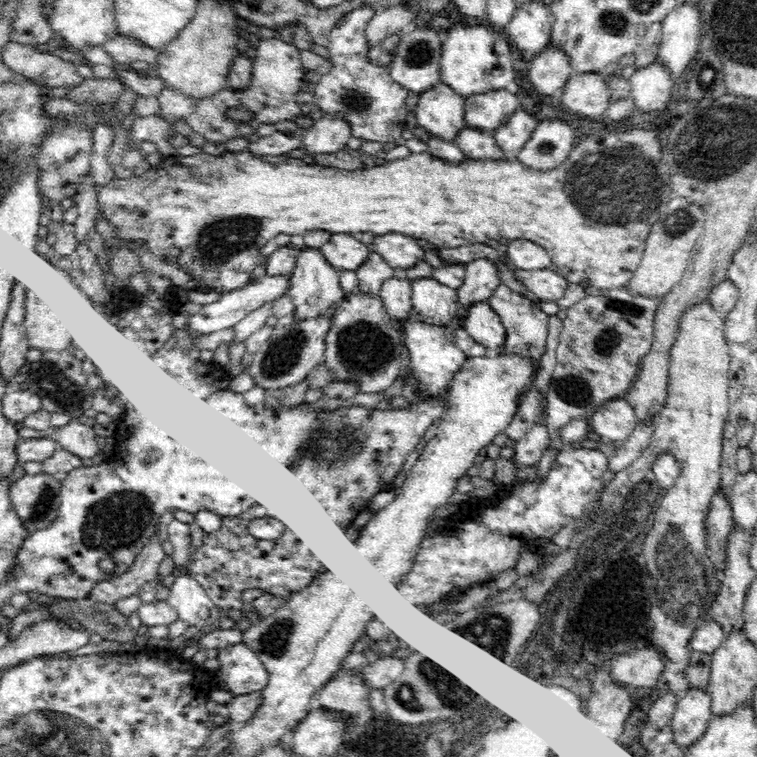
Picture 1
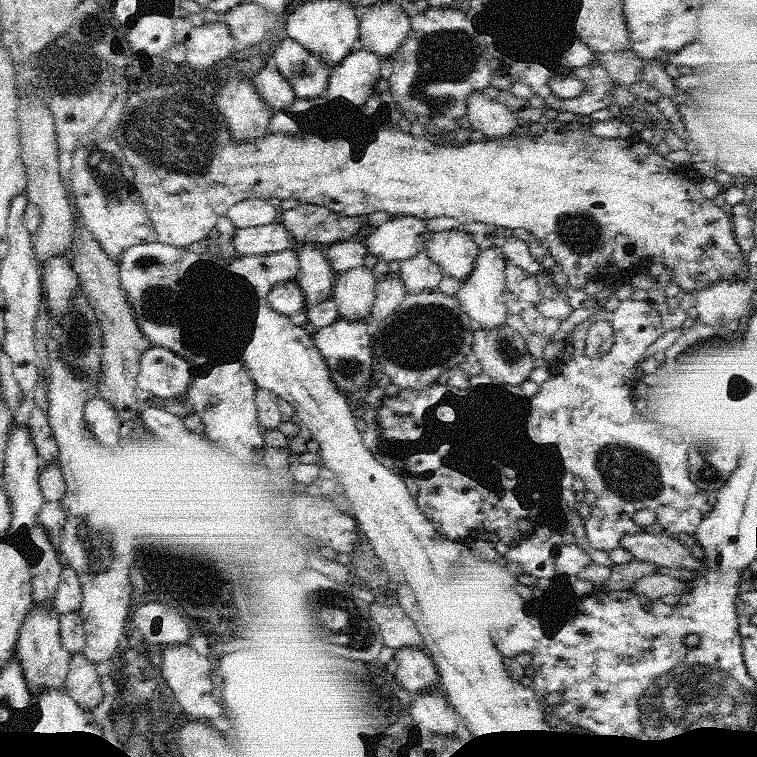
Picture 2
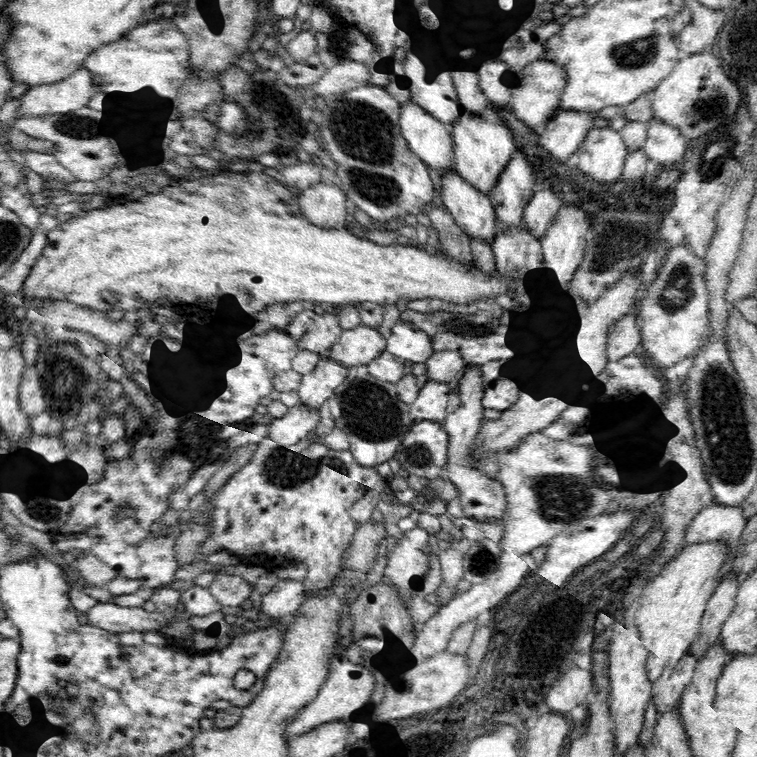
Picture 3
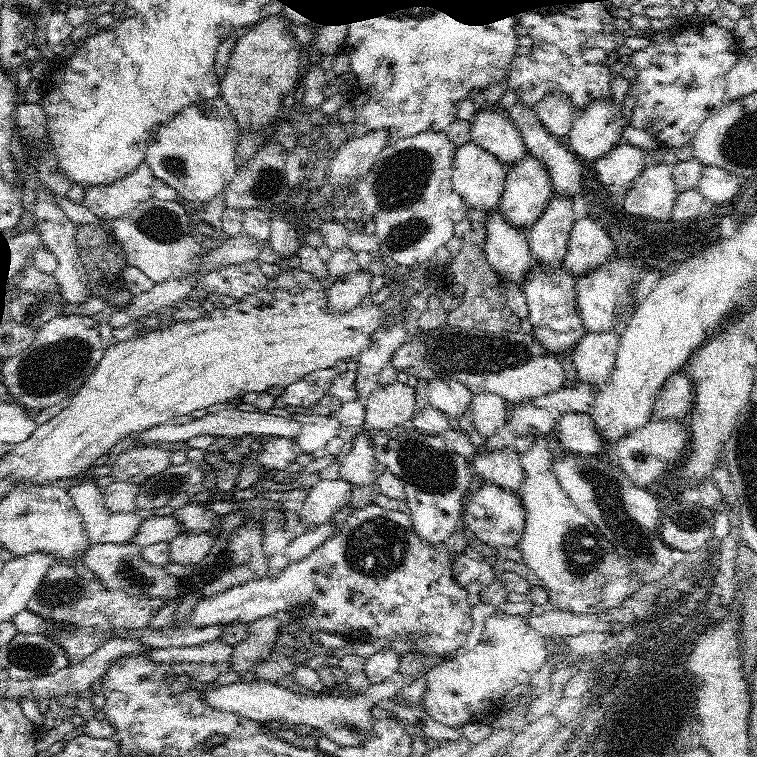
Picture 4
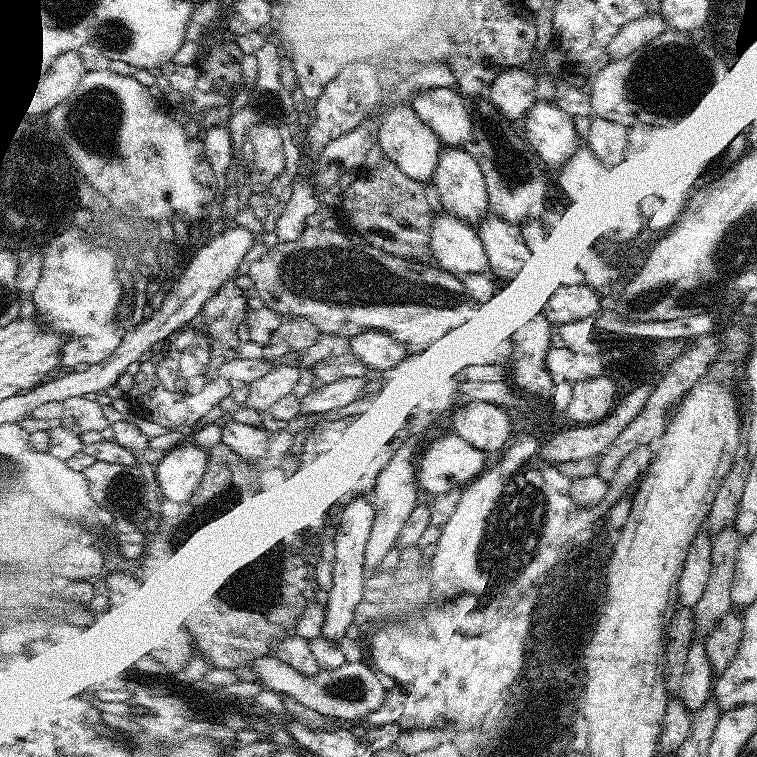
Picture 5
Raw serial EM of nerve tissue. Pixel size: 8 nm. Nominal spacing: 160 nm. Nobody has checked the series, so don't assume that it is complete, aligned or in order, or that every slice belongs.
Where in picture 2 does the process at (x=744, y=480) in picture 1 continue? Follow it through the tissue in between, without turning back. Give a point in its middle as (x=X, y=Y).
(x=22, y=468)

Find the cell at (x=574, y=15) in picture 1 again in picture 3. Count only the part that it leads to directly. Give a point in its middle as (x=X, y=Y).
(x=618, y=51)

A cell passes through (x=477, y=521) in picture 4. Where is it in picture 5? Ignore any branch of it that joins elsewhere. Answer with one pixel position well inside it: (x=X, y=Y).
(x=448, y=464)

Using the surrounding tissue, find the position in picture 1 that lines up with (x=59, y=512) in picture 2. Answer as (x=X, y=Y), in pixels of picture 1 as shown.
(x=717, y=573)

